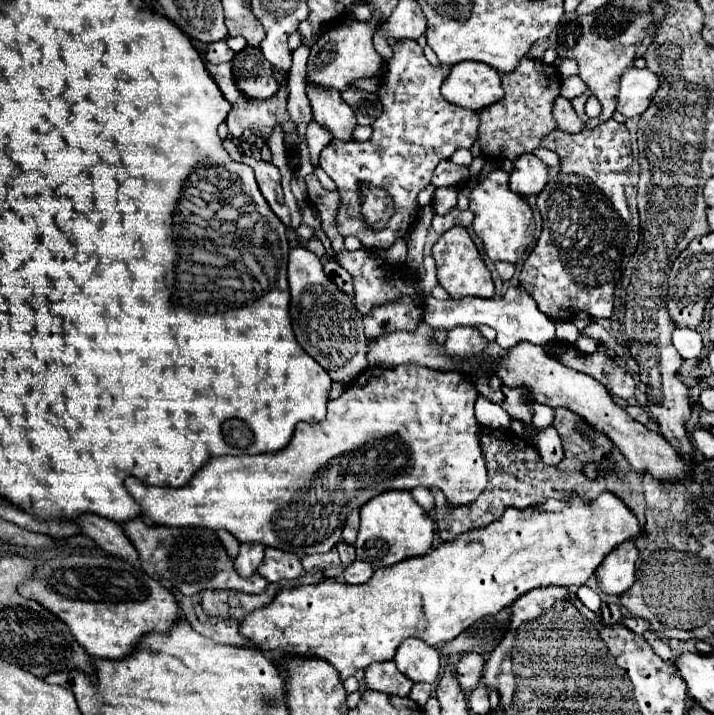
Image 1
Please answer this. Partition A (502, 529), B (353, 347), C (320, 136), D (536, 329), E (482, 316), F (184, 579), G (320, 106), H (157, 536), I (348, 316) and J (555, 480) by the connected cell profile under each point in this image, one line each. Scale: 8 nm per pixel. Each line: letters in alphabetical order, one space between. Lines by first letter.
A
B I
C
D E
F H
G
J

